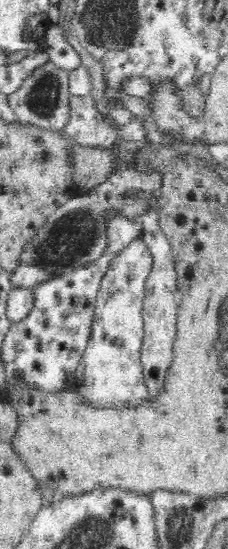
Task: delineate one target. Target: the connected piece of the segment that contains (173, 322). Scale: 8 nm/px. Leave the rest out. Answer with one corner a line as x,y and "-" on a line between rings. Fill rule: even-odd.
154,207
144,213
142,231
143,237
141,239
151,253
152,265
145,283
146,295
142,299
144,335
140,361
142,362
148,393
153,396
164,387
166,369
172,359
171,347
177,336
177,313
180,293
171,246
160,227
159,214

